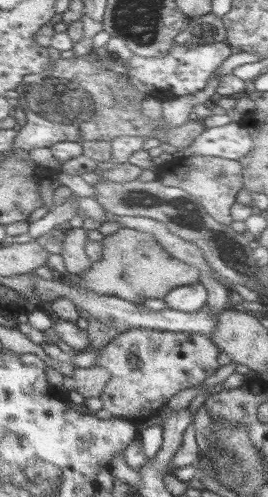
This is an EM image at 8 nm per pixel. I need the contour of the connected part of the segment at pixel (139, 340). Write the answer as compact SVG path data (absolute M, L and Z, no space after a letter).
M131 328L117 333L103 347L97 349L93 366L103 367L109 373L109 380L98 395L102 408L111 413L113 418L130 419L133 417L150 417L157 415L160 408L181 389L195 387L206 377L213 375L220 366L217 364L219 349L211 344L208 336L195 332L157 331L145 328Z

